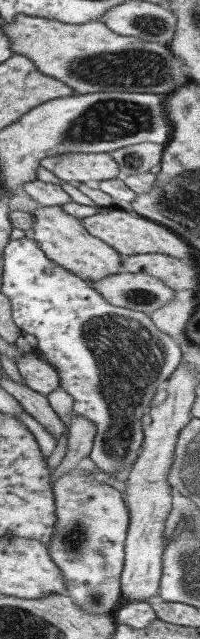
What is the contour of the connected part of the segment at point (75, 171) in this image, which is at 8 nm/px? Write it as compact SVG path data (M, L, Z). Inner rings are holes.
M65 153L47 156L40 165L62 182L76 185L79 183L96 185L101 180L118 177L117 163L110 153Z

